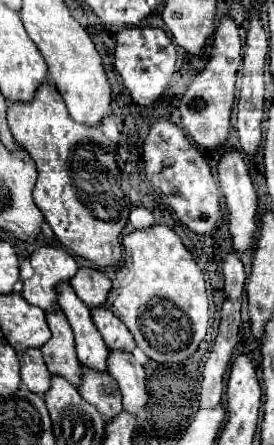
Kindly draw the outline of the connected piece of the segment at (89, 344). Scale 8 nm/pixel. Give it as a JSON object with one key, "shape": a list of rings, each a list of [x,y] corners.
{"shape":[[[68,284],[58,286],[58,300],[64,310],[64,316],[68,318],[74,336],[76,336],[76,352],[78,360],[96,372],[106,372],[106,358],[110,350],[106,348],[98,328],[92,322],[90,310],[76,298],[76,292]]]}

